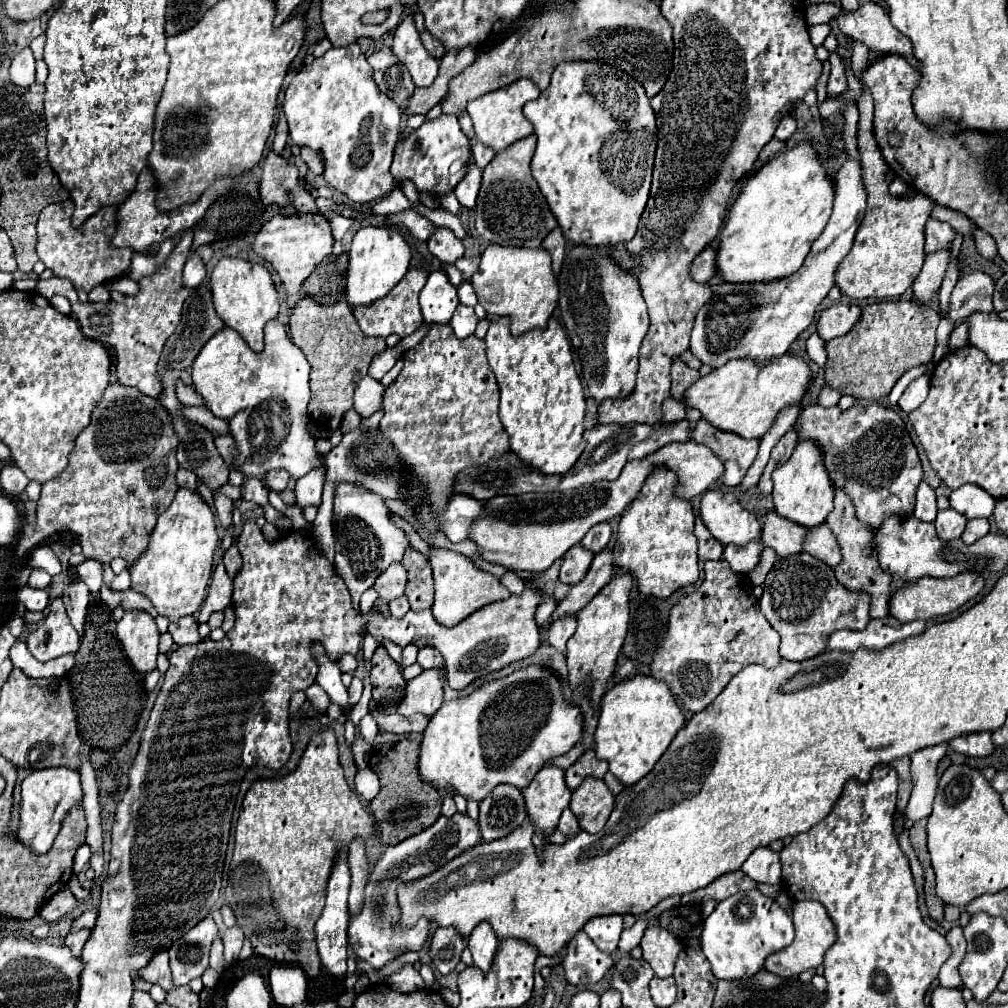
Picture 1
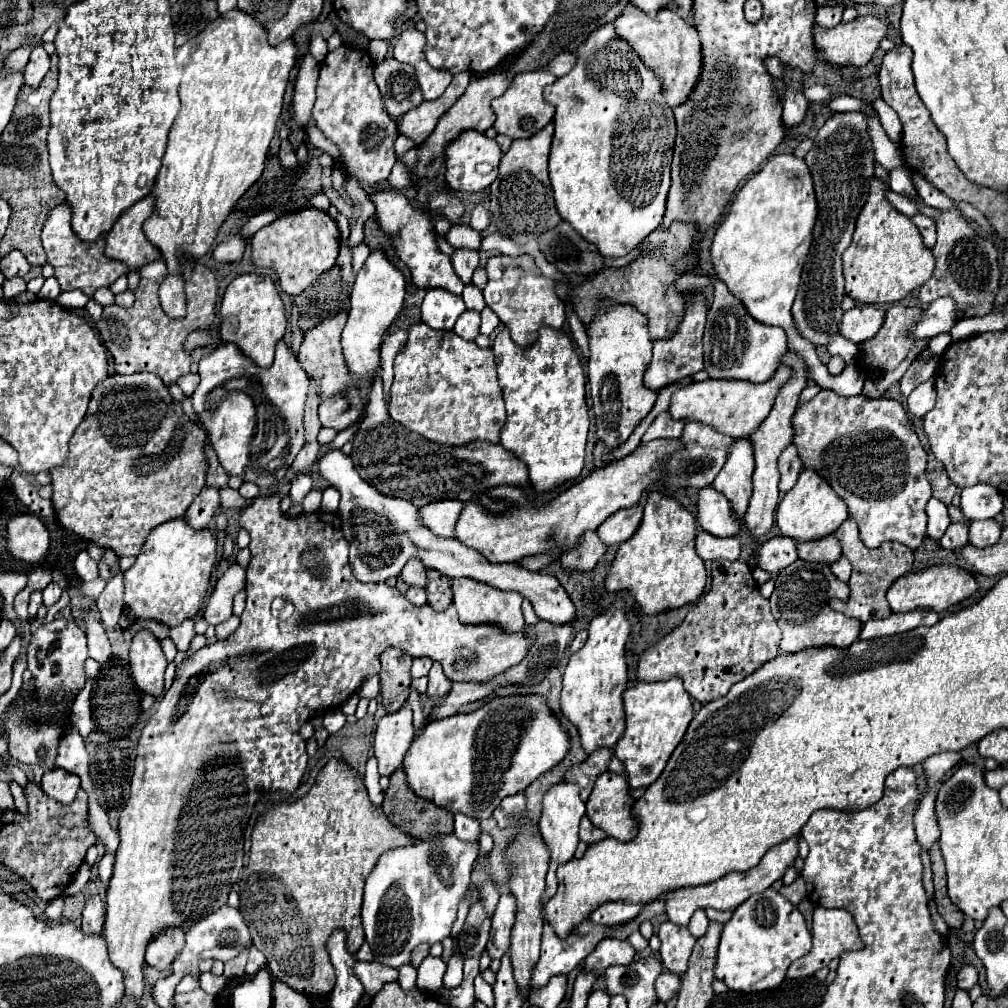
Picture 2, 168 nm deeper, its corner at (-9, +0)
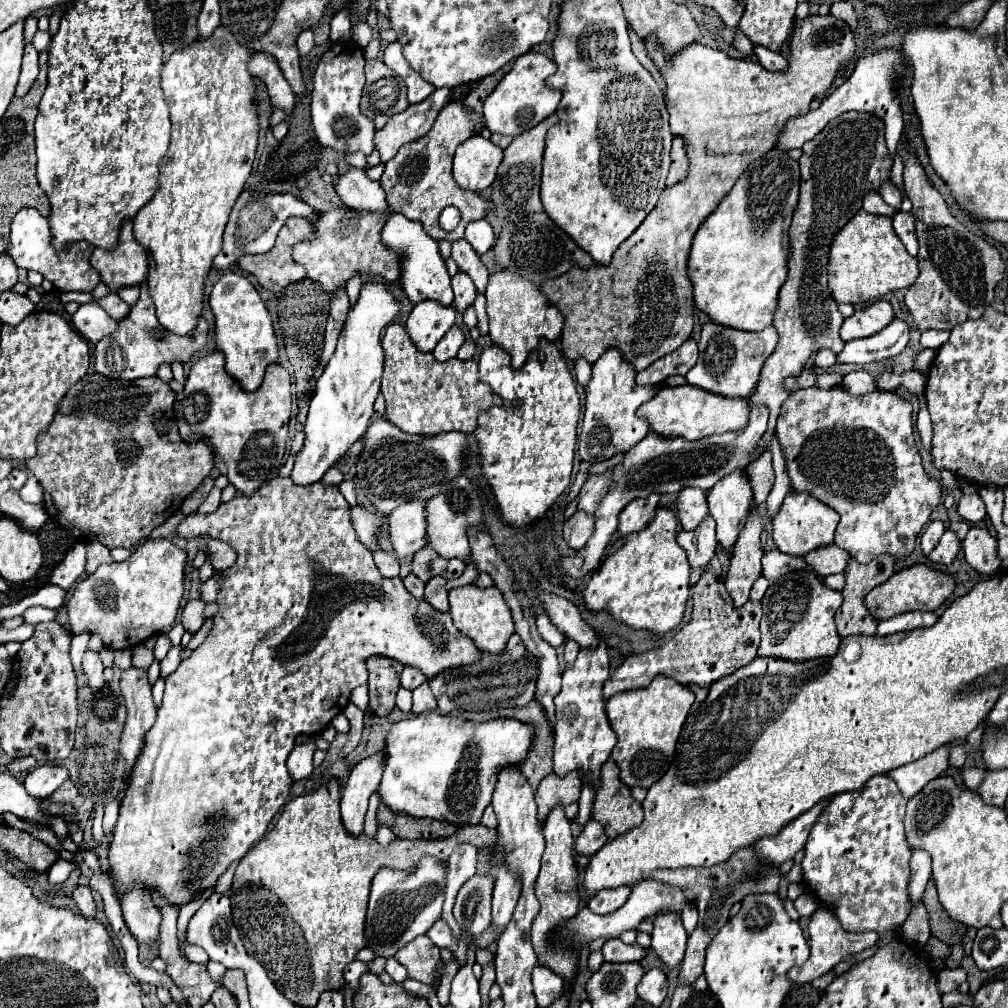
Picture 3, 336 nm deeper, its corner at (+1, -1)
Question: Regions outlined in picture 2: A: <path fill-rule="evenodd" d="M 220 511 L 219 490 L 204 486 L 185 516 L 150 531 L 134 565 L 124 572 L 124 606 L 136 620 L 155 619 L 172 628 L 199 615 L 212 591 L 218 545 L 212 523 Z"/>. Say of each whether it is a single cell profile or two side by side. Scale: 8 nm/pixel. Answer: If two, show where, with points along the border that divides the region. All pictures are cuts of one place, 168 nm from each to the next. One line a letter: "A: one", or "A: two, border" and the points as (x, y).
A: two, border (185, 515), (189, 524), (194, 528), (211, 527)

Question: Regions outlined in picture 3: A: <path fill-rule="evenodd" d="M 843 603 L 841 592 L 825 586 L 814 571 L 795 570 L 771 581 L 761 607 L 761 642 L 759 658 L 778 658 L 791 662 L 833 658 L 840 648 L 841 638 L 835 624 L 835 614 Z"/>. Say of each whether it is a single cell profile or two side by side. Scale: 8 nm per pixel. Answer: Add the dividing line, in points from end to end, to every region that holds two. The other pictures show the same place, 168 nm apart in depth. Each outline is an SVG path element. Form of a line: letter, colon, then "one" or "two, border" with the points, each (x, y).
A: one

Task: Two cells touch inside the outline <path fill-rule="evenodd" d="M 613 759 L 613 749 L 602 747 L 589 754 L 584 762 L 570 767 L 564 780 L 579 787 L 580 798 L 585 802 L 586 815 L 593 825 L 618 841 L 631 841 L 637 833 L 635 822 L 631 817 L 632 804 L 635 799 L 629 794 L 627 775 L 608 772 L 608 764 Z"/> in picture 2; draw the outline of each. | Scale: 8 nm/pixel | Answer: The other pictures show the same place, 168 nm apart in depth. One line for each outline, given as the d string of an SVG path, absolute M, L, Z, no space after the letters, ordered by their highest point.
M608 747L598 748L589 754L584 762L570 767L564 776L564 780L576 784L579 787L580 798L586 802L594 787L594 782L596 782L598 776L608 770L611 759L613 759L613 749Z
M606 772L598 776L585 802L593 825L618 841L631 841L637 833L631 817L635 799L629 794L627 775Z

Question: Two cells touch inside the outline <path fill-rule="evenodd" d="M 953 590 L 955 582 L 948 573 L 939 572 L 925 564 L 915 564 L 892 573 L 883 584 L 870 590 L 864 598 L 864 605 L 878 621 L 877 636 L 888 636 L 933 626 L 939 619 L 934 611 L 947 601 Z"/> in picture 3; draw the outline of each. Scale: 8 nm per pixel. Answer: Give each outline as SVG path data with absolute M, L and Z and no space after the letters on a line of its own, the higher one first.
M915 564L892 573L883 584L870 590L864 598L864 605L876 621L888 620L890 617L911 611L935 611L947 601L955 590L955 582L948 573L939 572L925 564Z
M911 611L878 621L877 636L888 636L897 632L909 632L918 628L928 628L938 621L934 611Z

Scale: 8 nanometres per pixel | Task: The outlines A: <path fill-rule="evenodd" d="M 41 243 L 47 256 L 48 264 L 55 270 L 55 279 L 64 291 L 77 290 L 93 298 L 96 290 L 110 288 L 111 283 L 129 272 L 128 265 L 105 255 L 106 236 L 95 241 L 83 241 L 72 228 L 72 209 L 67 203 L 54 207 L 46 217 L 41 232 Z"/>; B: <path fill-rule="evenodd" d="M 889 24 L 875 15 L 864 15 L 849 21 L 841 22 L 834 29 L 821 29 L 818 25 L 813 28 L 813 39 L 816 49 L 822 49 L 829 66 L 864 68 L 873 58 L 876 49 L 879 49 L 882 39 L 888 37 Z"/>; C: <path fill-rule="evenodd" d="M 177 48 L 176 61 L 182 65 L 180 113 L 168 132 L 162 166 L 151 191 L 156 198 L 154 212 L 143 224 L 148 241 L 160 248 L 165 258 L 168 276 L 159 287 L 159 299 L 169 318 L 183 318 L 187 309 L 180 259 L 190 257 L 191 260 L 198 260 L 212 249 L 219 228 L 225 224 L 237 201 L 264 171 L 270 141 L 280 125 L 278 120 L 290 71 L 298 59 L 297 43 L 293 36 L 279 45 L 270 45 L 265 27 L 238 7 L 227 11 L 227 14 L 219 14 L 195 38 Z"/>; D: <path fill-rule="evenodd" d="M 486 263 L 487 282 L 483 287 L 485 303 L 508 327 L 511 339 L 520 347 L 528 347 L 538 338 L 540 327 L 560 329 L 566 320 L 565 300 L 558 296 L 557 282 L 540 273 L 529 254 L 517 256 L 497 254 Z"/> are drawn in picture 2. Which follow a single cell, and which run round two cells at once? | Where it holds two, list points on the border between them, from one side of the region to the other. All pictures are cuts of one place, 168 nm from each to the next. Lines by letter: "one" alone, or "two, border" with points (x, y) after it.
A: one
B: one
C: one
D: one

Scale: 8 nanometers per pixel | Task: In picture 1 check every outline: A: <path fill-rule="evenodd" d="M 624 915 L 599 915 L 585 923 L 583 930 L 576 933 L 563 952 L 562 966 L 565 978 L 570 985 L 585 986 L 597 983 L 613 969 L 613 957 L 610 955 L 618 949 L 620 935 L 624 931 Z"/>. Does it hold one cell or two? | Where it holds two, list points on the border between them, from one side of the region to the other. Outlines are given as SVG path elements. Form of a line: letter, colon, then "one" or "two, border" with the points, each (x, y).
A: two, border (581, 930), (600, 950), (604, 950), (609, 954)

